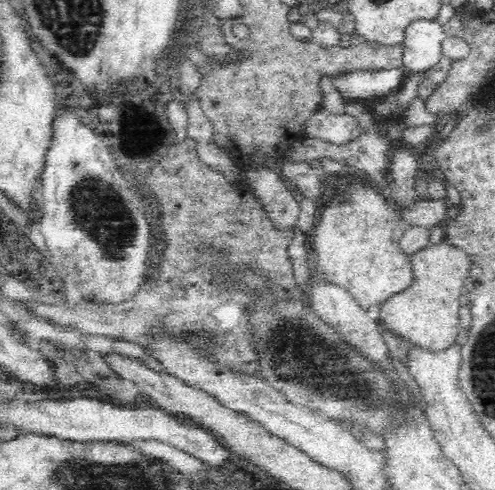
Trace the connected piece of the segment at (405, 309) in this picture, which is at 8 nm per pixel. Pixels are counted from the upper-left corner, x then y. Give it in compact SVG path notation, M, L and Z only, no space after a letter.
M445 239L418 251L410 262L414 282L381 306L377 322L383 332L398 337L398 340L408 341L415 348L439 353L452 346L462 330L459 308L470 262L462 250L454 248Z

